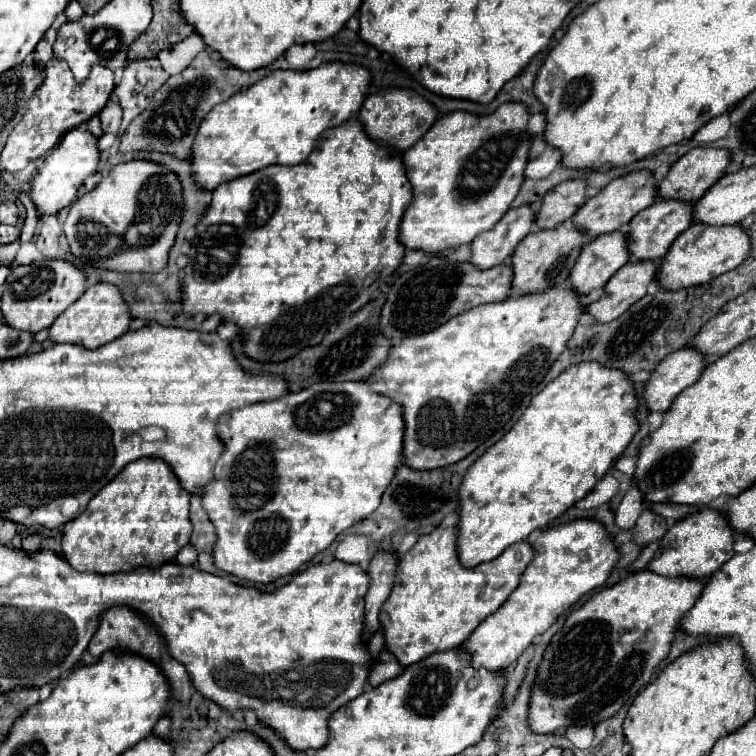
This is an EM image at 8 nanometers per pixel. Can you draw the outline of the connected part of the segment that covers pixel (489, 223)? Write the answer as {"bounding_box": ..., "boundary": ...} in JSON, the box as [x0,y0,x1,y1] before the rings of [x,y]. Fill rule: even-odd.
{"bounding_box":[399,101,535,253],"boundary":[[[513,101],[499,105],[491,115],[473,115],[469,111],[453,111],[441,115],[437,123],[413,147],[409,147],[409,151],[403,153],[407,177],[413,185],[415,197],[411,201],[411,207],[405,211],[403,225],[399,229],[399,241],[409,249],[435,253],[471,243],[479,233],[495,227],[509,211],[525,179],[525,165],[529,161],[529,149],[535,139],[527,131],[529,117],[531,113],[527,105]]]}

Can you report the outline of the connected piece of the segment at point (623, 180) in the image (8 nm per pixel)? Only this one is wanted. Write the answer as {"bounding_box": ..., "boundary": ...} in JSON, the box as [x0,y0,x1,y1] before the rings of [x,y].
{"bounding_box":[573,169,657,237],"boundary":[[[641,169],[641,171],[633,171],[633,173],[627,173],[623,177],[617,177],[613,179],[605,189],[601,189],[595,197],[591,197],[573,217],[573,223],[577,227],[581,227],[587,235],[591,237],[597,237],[597,235],[603,235],[603,233],[611,233],[611,231],[617,231],[617,229],[627,229],[627,225],[631,223],[631,219],[643,211],[645,207],[653,205],[657,201],[657,181],[653,177],[651,171],[647,169]]]}

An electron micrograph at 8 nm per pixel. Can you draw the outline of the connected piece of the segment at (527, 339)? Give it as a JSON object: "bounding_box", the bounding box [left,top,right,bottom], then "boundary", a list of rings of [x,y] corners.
{"bounding_box":[369,283,583,469],"boundary":[[[563,283],[541,293],[509,297],[499,303],[479,305],[457,315],[435,331],[405,337],[395,345],[387,363],[381,367],[383,377],[369,377],[377,393],[389,395],[403,405],[405,415],[405,463],[413,469],[447,467],[461,461],[495,431],[499,431],[519,407],[527,389],[537,387],[557,357],[565,351],[579,317],[583,313],[581,295]]]}

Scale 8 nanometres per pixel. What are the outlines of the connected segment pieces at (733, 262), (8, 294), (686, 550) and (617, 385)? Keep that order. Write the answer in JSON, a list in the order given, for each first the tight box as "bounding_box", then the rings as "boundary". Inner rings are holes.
[{"bounding_box":[659,223,751,289],"boundary":[[[693,223],[689,231],[681,233],[669,253],[661,259],[659,283],[665,289],[681,289],[691,285],[701,285],[711,281],[717,275],[723,275],[731,269],[737,269],[751,255],[751,237],[745,227],[737,225],[709,225]]]},{"bounding_box":[1,259,87,331],"boundary":[[[41,259],[31,265],[15,265],[11,275],[1,287],[3,317],[15,329],[23,331],[41,331],[51,327],[59,313],[63,313],[77,297],[87,289],[87,275],[69,261],[63,259]]]},{"bounding_box":[649,507,735,579],"boundary":[[[705,507],[693,515],[687,515],[679,519],[665,535],[663,543],[651,561],[649,569],[659,575],[685,575],[685,577],[699,577],[709,579],[717,567],[727,563],[735,555],[733,551],[733,529],[729,525],[729,519],[711,507]]]},{"bounding_box":[459,361,639,567],"boundary":[[[585,361],[553,379],[505,437],[467,469],[459,507],[461,563],[473,567],[499,557],[509,545],[525,541],[533,529],[549,525],[581,501],[639,431],[637,407],[635,385],[621,369]]]}]

